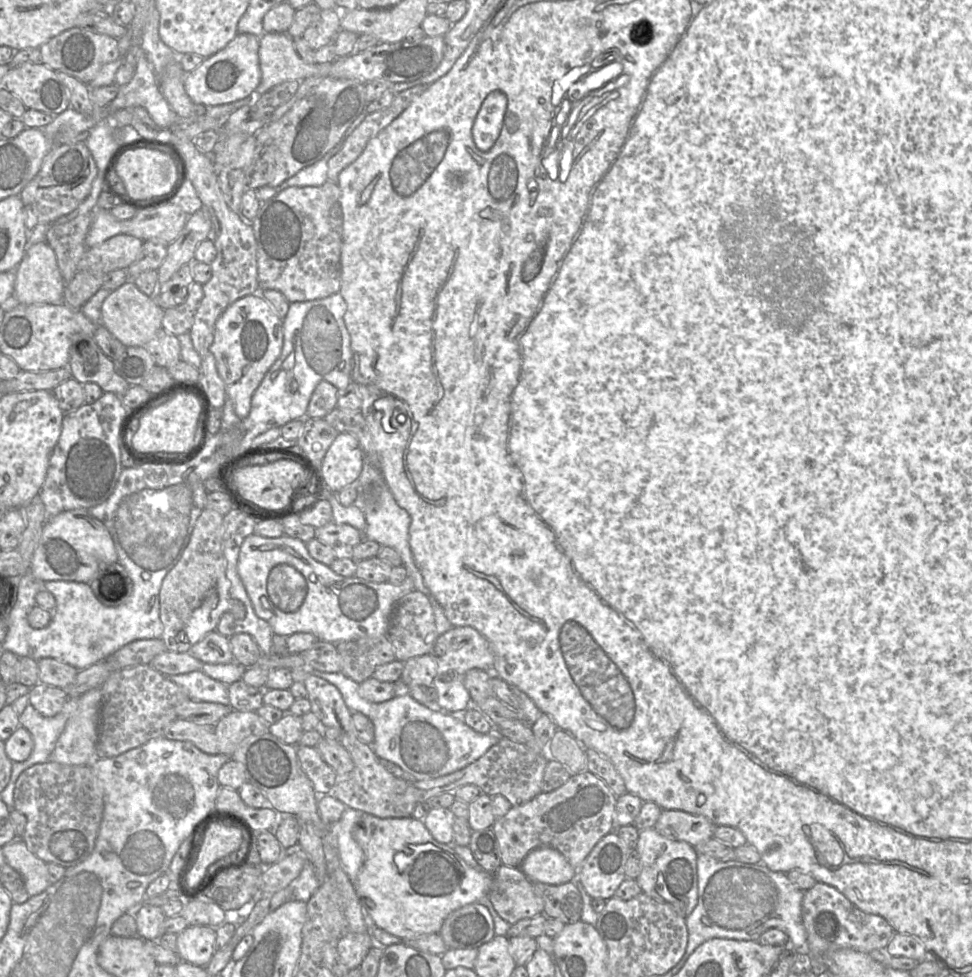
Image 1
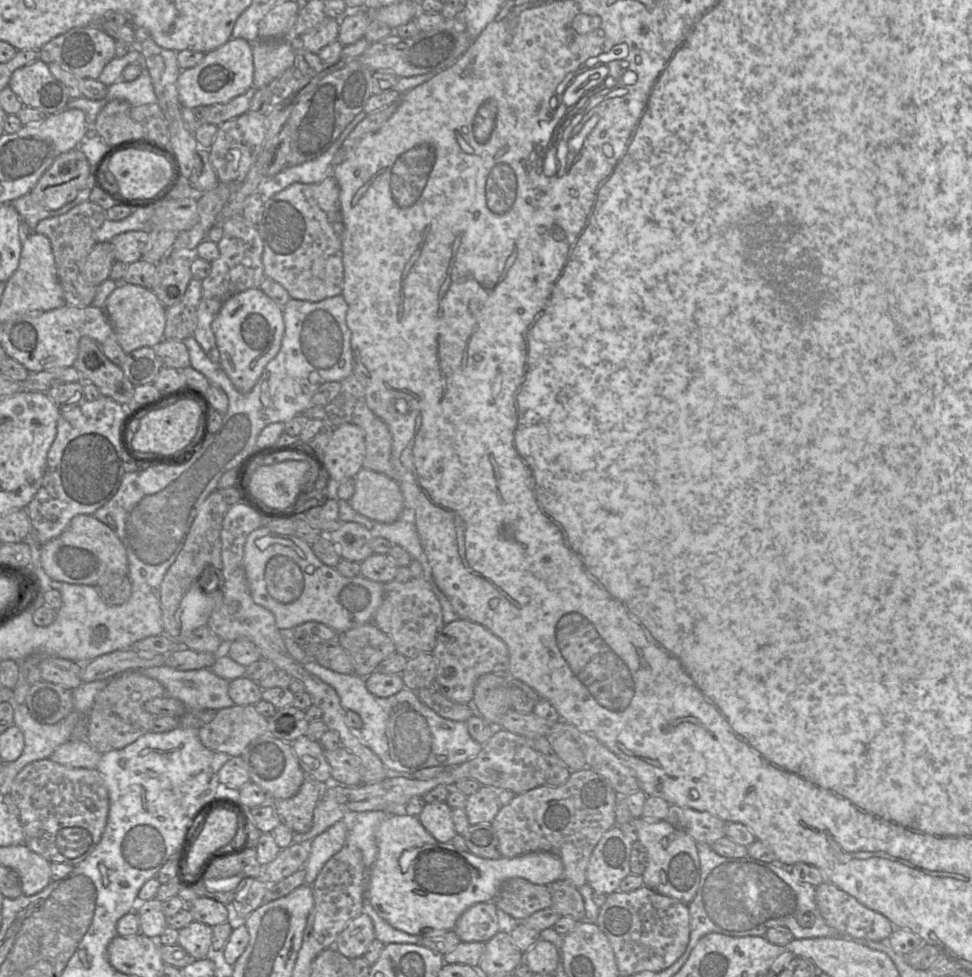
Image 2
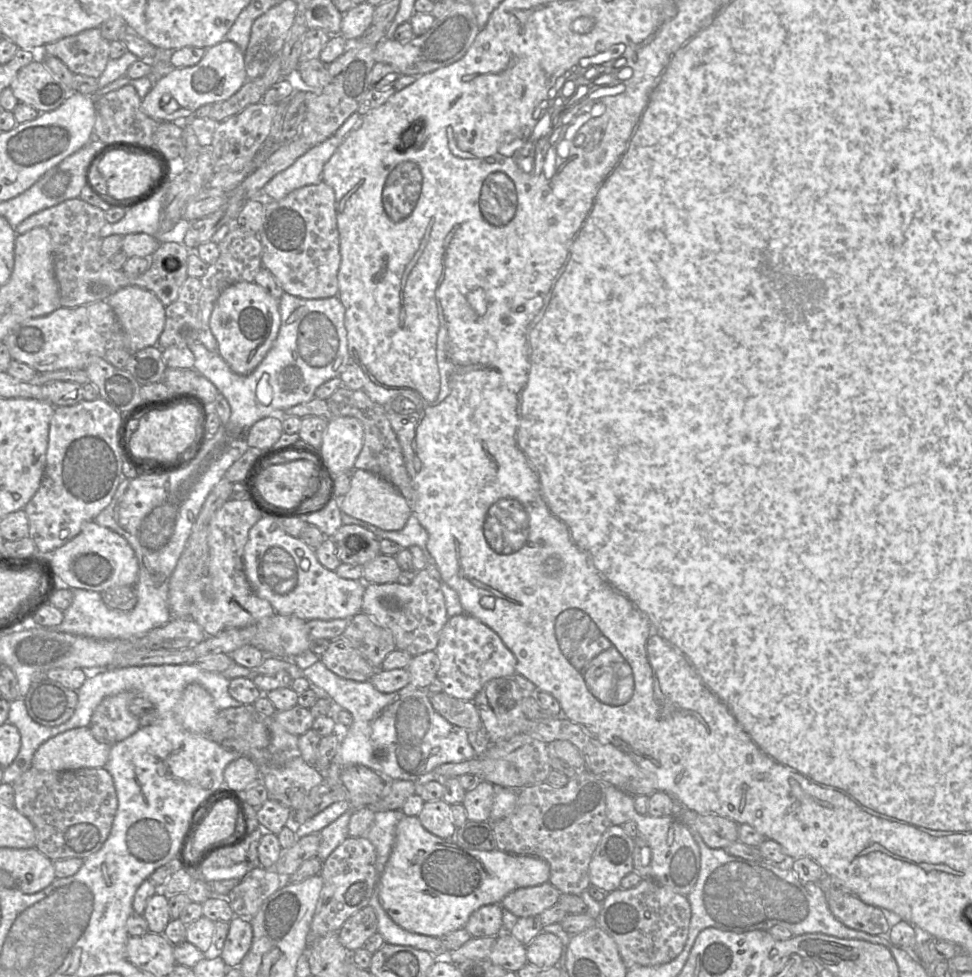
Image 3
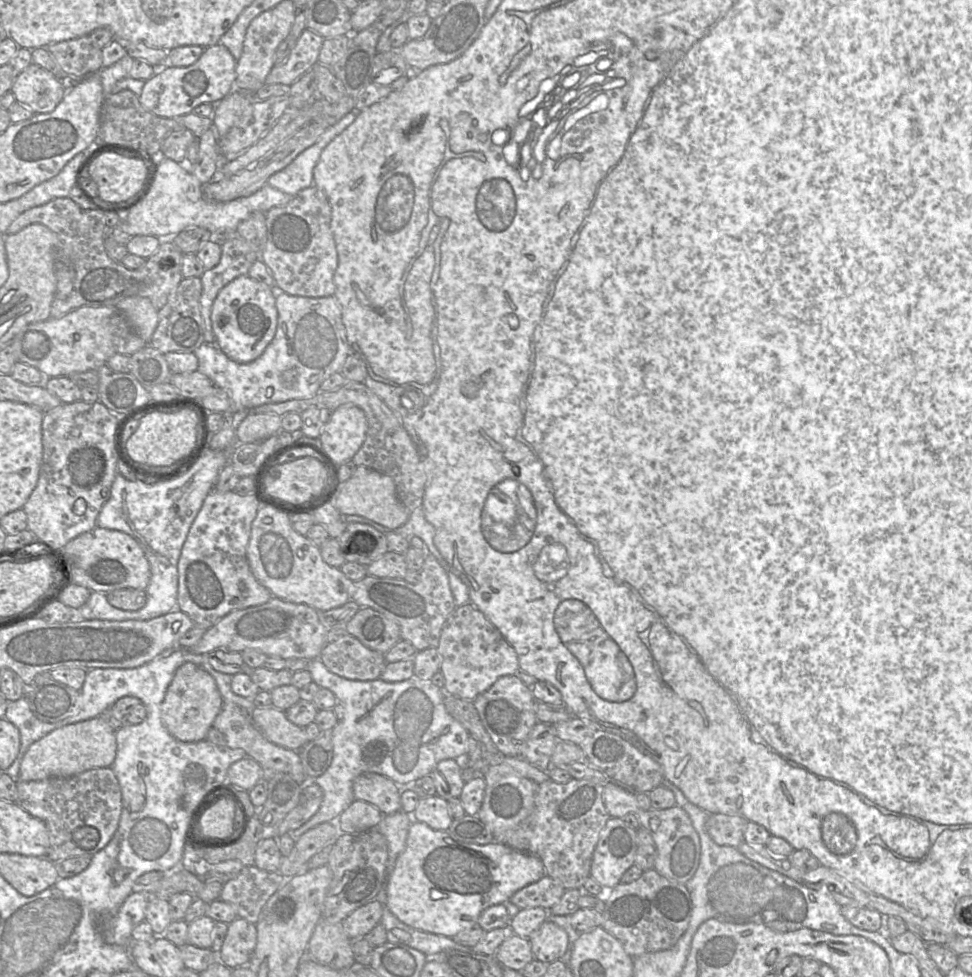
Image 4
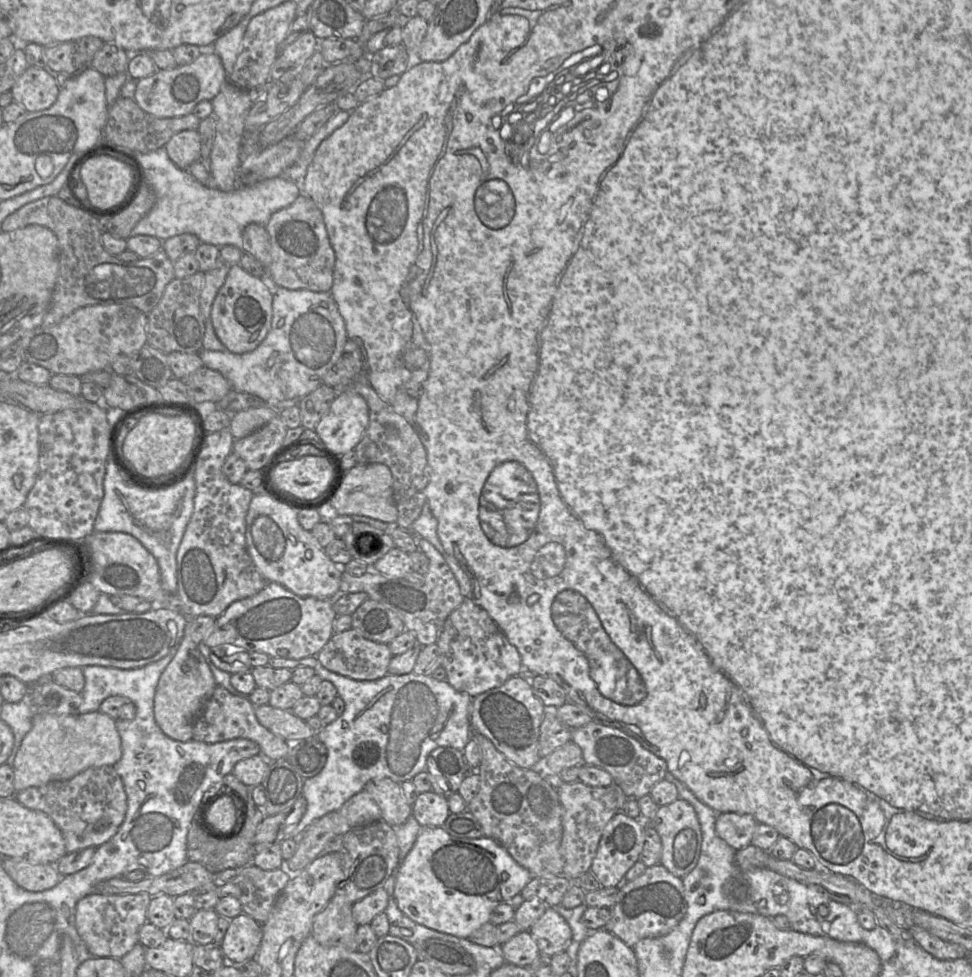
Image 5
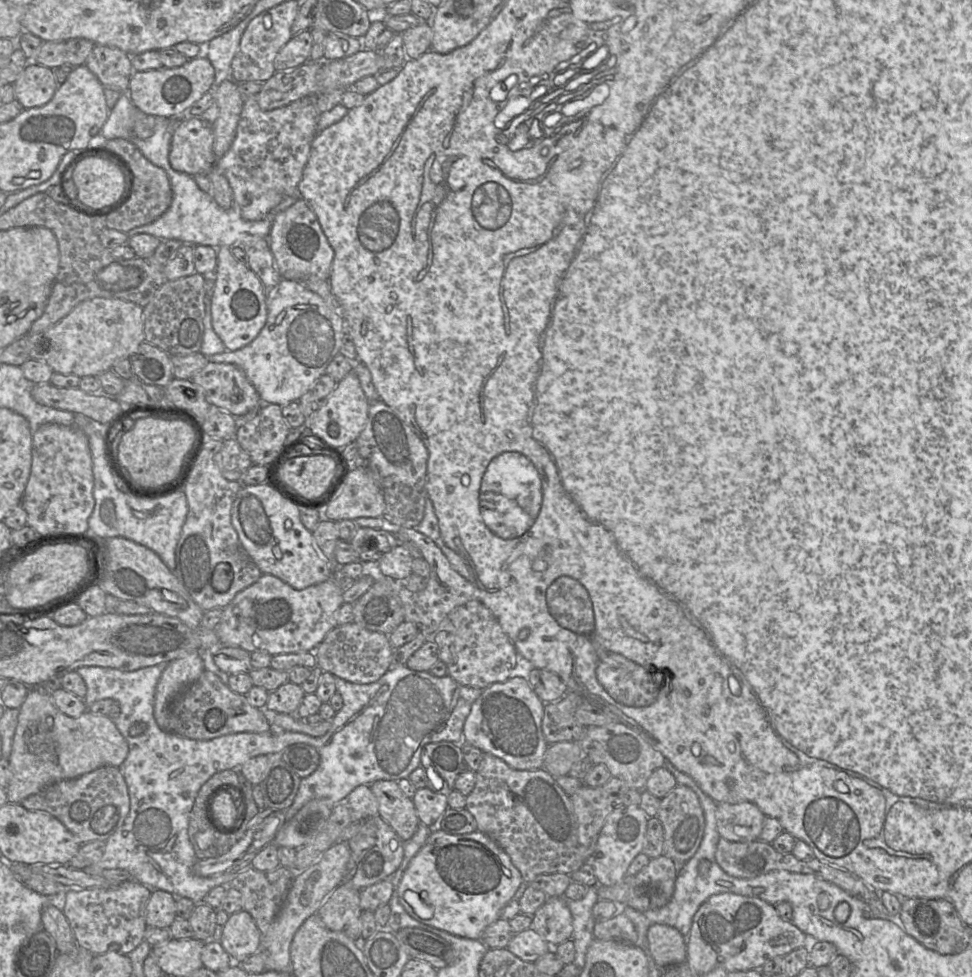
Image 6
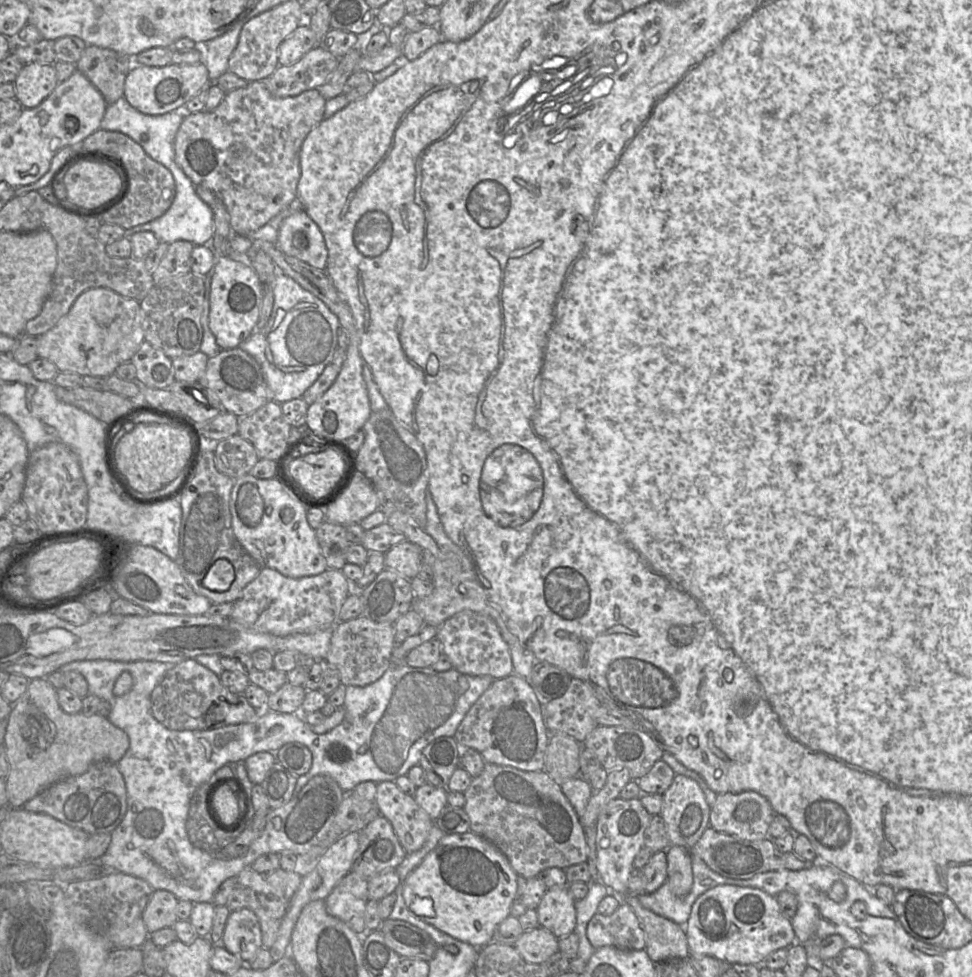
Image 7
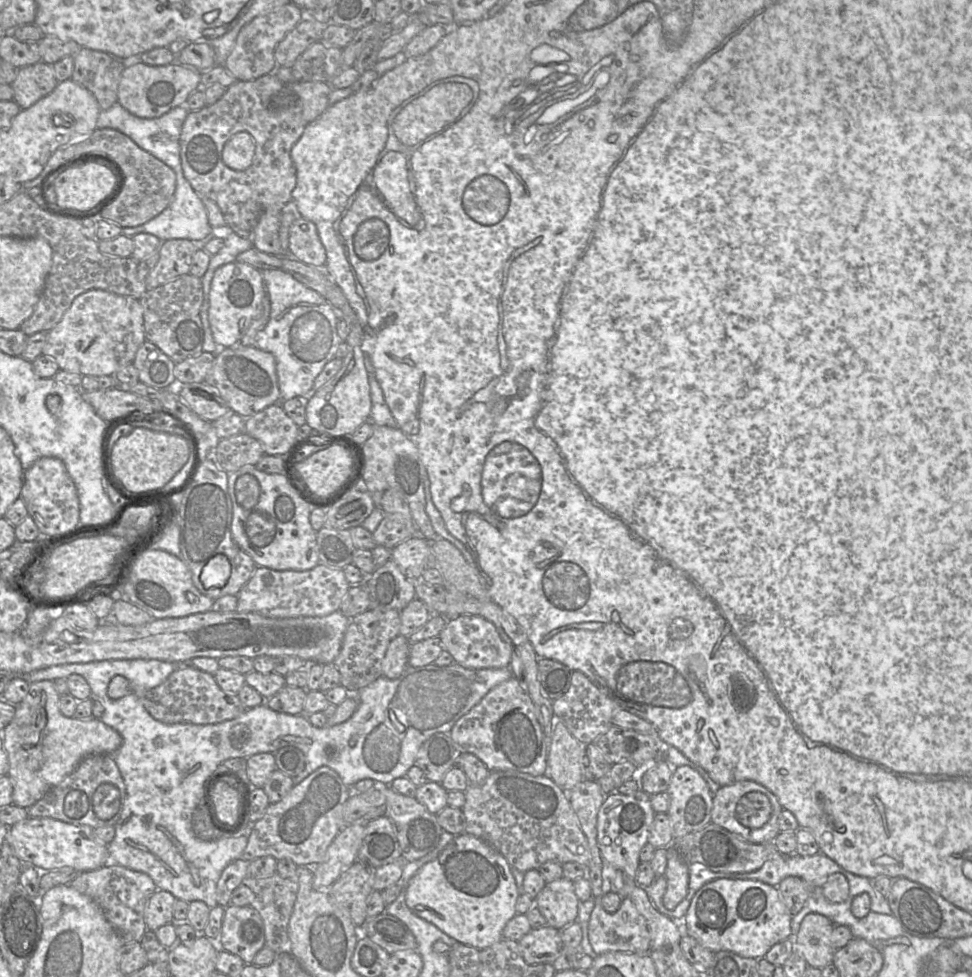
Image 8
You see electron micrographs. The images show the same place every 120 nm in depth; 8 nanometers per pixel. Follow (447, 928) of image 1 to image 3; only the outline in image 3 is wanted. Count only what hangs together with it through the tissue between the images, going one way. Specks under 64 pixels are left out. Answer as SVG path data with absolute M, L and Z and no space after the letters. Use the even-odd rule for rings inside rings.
M500 904L482 906L471 914L464 928L472 938L497 937L503 932L502 912Z

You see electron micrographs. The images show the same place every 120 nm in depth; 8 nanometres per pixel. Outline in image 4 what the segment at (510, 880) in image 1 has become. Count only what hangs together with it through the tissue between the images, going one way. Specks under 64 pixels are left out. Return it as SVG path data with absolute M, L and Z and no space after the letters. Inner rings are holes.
M545 875L540 880L515 892L509 901L520 909L542 907L550 910L559 902L565 890L559 882Z

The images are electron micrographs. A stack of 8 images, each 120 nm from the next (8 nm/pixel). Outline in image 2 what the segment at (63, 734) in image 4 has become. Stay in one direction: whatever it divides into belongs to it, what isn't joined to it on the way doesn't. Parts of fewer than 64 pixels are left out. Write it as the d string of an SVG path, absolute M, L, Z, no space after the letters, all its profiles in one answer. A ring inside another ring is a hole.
M70 739L56 748L49 759L66 767L96 769L101 757L86 739Z

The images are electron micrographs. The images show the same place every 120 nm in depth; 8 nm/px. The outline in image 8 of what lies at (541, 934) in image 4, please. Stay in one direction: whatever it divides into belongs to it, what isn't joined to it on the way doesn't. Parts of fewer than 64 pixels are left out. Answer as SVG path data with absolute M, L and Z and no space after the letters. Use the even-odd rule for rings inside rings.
M564 877L546 883L534 899L534 905L547 921L546 926L558 930L577 921L579 903L573 881Z

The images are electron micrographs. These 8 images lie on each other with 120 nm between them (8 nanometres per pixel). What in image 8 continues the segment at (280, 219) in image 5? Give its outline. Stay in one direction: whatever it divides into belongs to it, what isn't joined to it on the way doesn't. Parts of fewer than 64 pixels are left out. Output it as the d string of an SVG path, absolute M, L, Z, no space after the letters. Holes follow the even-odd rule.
M303 217L294 220L289 230L289 254L297 260L323 268L326 264L326 250L323 246L316 225Z

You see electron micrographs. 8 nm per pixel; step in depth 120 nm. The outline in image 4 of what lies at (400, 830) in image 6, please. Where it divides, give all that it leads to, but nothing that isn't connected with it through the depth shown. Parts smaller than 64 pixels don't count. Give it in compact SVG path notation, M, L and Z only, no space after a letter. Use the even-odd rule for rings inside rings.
M365 772L353 781L355 799L373 804L383 815L402 810L400 793L401 787L382 774Z

